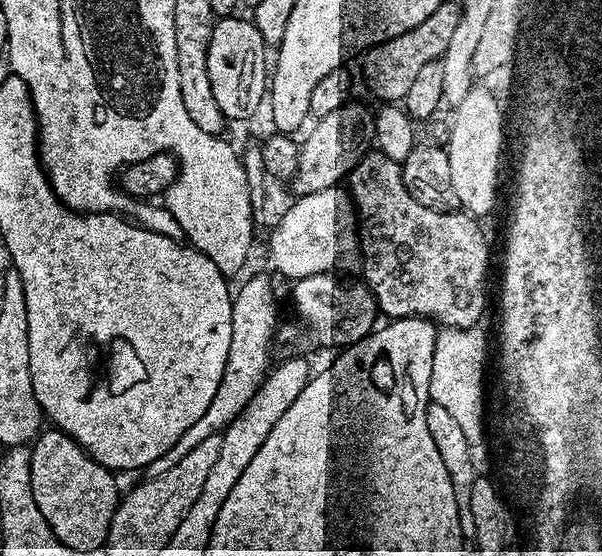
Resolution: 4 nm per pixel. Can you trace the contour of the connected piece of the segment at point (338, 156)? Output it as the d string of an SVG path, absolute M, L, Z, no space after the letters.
M347 102L332 114L317 119L314 125L316 129L309 134L308 141L300 144L298 170L290 182L293 197L318 194L327 188L337 187L352 171L352 167L363 156L369 155L377 139L375 115L354 102Z

